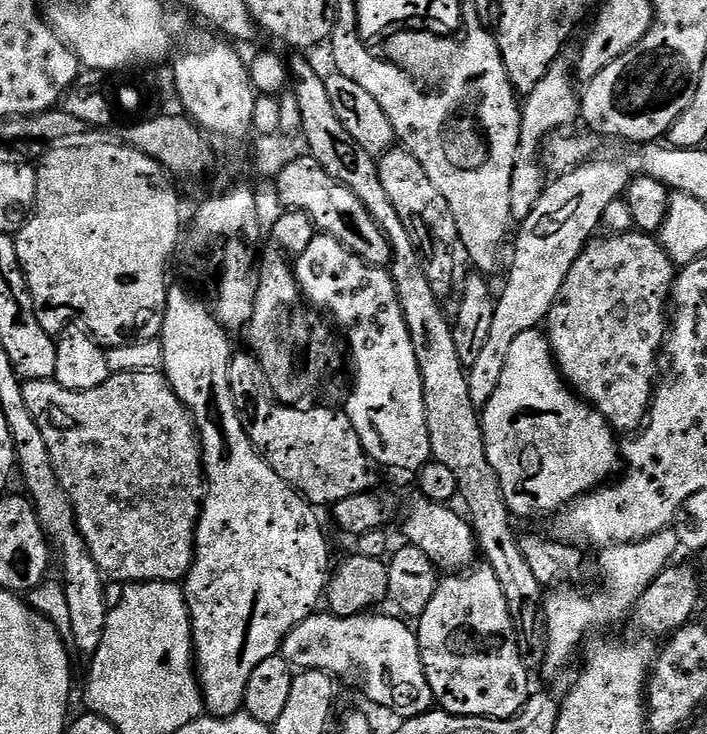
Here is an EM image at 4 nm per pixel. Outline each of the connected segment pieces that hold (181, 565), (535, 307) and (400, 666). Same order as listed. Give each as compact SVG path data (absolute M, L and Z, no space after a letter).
M163 371L151 372L116 372L102 386L85 392L66 390L57 384L55 379L26 380L23 381L26 406L32 412L38 430L42 430L42 438L46 438L46 446L50 450L52 465L56 467L56 476L72 499L76 507L76 518L80 526L80 533L94 558L94 562L104 573L105 577L124 580L128 584L141 584L142 582L180 582L187 577L192 563L196 557L196 530L200 526L200 516L204 511L206 497L206 475L202 459L201 434L198 431L196 417L192 415L187 406L174 394L168 377Z
M593 158L572 172L557 175L556 181L545 187L536 207L523 221L521 228L524 229L516 240L516 253L512 256L512 269L508 272L508 285L504 293L499 293L496 302L490 338L486 338L482 354L478 354L476 361L467 369L470 398L477 409L487 408L494 398L502 370L506 370L506 358L510 358L510 346L514 346L518 334L526 334L526 330L531 328L539 329L547 321L566 282L566 274L570 274L572 264L597 235L596 227L601 227L606 206L627 193L629 165L600 159Z
M361 614L359 616L320 615L307 616L284 640L282 656L285 656L293 664L293 669L305 672L322 670L337 678L349 676L352 680L360 680L365 694L378 707L393 708L400 715L400 718L425 716L427 712L433 711L436 699L430 690L430 682L426 678L426 670L420 653L419 635L413 629L411 632L403 624L405 621L399 615L396 615L397 617L372 616L373 614Z

